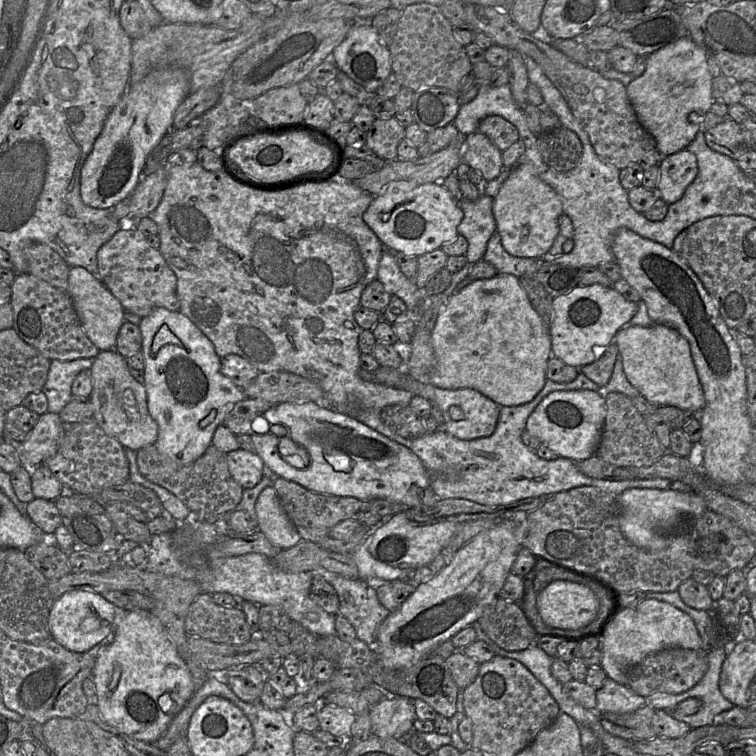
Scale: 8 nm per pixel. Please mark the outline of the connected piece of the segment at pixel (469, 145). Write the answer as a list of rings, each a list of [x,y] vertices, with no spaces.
[[[480,131],[463,137],[460,156],[461,161],[480,171],[486,181],[497,178],[503,170],[502,151]]]

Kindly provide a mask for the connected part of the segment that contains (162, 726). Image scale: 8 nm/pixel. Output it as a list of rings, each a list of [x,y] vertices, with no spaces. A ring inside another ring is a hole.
[[[116,607],[113,620],[113,640],[100,648],[91,675],[96,686],[96,705],[102,717],[112,727],[133,739],[154,743],[168,729],[192,695],[195,684],[184,660],[179,656],[160,620],[147,610],[126,611]],[[170,693],[174,701],[172,711],[164,711],[159,704],[163,694]]]

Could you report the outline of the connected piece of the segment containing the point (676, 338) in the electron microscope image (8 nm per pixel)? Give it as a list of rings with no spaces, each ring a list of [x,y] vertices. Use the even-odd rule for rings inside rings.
[[[654,323],[649,327],[621,328],[614,337],[628,381],[650,402],[682,410],[703,410],[703,387],[692,359],[689,342],[671,327]]]

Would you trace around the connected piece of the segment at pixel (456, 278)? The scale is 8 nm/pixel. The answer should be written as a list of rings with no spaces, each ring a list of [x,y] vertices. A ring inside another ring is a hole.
[[[484,194],[475,201],[462,197],[459,201],[456,200],[456,203],[464,213],[457,231],[468,240],[468,249],[465,254],[468,262],[460,271],[452,274],[451,283],[443,292],[445,297],[450,297],[456,286],[469,275],[473,264],[482,260],[488,241],[496,231],[492,197]]]

